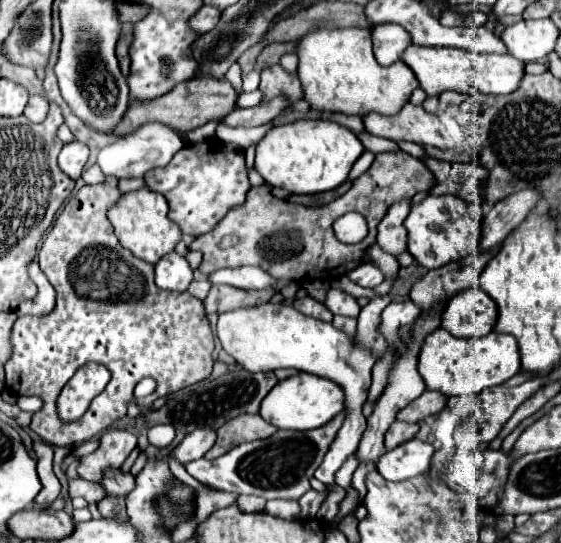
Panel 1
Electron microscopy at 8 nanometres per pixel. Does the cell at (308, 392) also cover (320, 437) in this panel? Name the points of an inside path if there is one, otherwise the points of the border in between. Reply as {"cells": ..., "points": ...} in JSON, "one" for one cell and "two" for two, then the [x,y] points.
{"cells":"two","points":[[278,429],[314,430],[315,428],[325,426],[337,414],[344,411]]}

